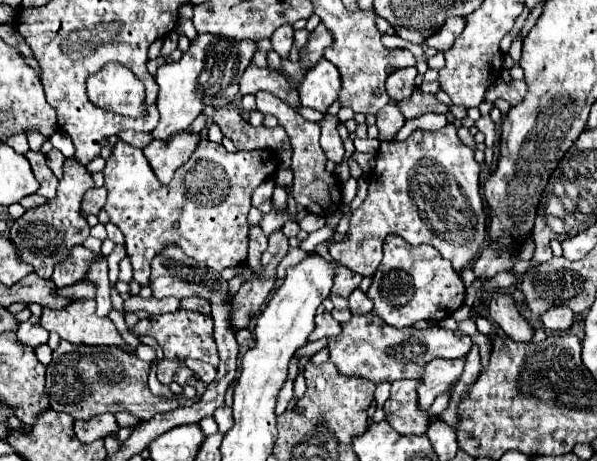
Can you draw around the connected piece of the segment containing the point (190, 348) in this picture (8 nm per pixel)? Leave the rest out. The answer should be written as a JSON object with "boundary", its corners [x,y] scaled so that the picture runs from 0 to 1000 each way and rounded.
{"boundary":[[[298,672],[295,681],[268,681],[268,685],[251,685],[245,694],[235,694],[224,707],[224,725],[248,725],[255,733],[261,733],[261,742],[271,751],[275,759],[275,781],[268,785],[265,798],[265,824],[271,833],[285,833],[288,816],[295,807],[295,798],[305,798],[308,777],[332,777],[338,785],[355,790],[358,798],[365,794],[365,759],[362,759],[362,742],[355,733],[355,690],[342,685],[342,681],[325,681],[318,672]]]}

